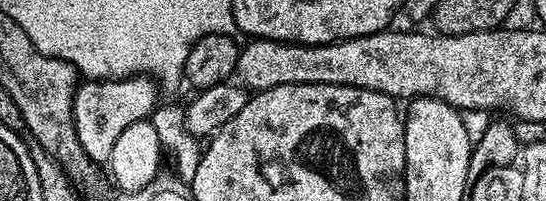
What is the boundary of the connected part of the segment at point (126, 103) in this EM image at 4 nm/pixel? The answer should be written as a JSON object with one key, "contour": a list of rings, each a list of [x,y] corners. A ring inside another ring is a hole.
{"contour":[[[143,74],[141,76],[124,76],[120,80],[93,80],[87,79],[79,83],[74,89],[74,121],[76,122],[76,138],[80,138],[80,146],[95,165],[102,166],[109,161],[112,154],[112,146],[116,138],[120,137],[128,126],[134,122],[147,119],[160,104],[160,88],[151,77]]]}

